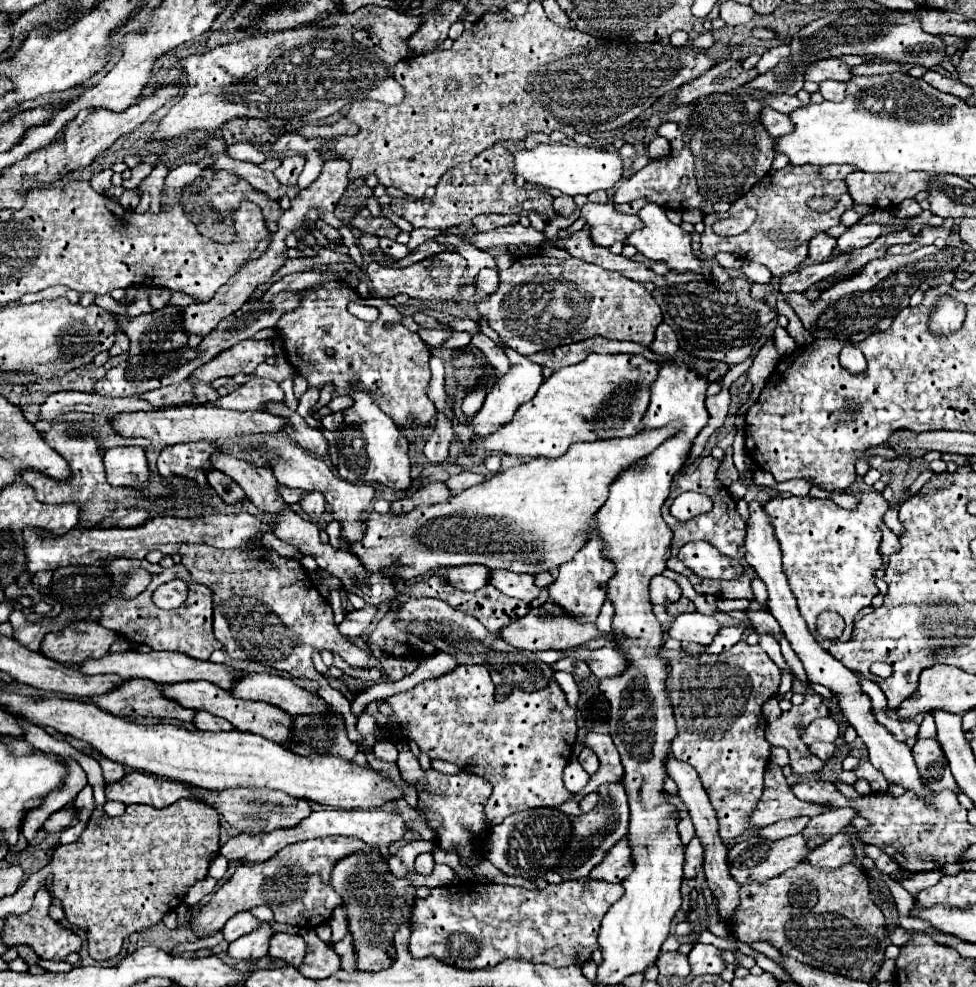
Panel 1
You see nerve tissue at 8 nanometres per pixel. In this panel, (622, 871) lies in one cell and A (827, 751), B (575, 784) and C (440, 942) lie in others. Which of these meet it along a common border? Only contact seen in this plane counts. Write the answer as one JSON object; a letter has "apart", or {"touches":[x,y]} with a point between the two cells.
{"A":"apart","B":"apart","C":{"touches":[604,880]}}

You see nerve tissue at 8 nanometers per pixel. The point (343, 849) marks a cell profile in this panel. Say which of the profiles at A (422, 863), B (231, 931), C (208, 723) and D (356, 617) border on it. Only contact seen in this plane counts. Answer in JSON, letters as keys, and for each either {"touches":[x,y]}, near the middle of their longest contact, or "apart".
{"A":"apart","B":{"touches":[232,916]},"C":"apart","D":"apart"}

